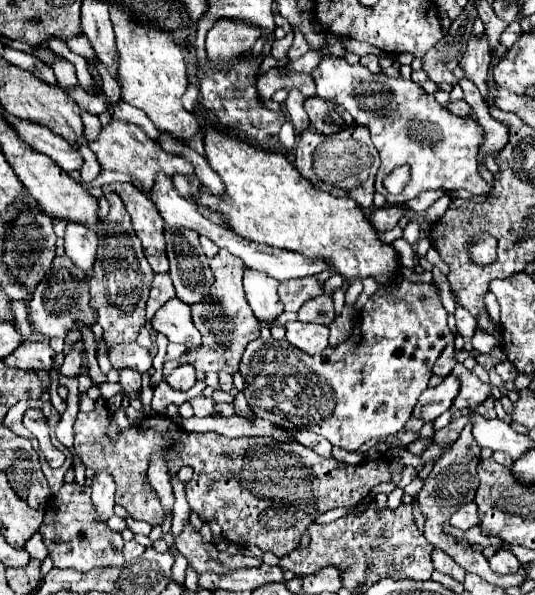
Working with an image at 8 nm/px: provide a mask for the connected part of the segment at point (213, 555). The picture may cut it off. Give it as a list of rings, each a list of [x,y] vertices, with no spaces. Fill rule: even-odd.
[[[188,521],[184,531],[176,537],[178,551],[188,559],[194,571],[204,573],[230,573],[238,567],[256,567],[262,565],[262,559],[246,557],[246,555],[230,555],[226,551],[218,551],[212,543],[204,543],[200,531],[196,531]]]

